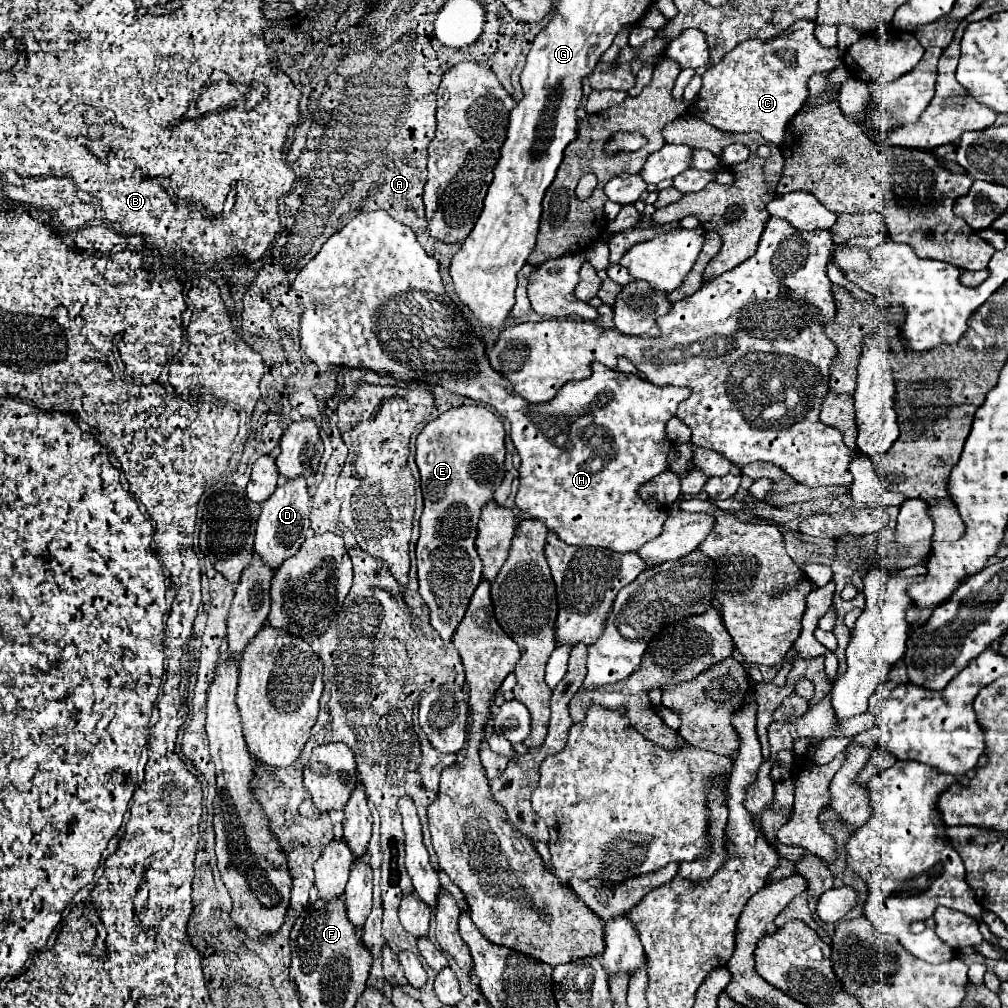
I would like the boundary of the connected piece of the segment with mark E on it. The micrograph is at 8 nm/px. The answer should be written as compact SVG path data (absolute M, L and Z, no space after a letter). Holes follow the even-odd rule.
M456 407L434 421L424 425L416 439L416 465L422 477L422 495L424 495L424 513L420 517L420 537L416 543L416 565L418 565L418 581L420 581L420 595L430 609L430 625L438 633L444 643L450 643L458 623L464 619L468 609L470 597L482 579L482 559L476 551L476 531L478 519L482 515L482 507L494 499L496 485L502 483L506 475L504 467L504 425L498 415L494 415L486 407ZM432 543L442 543L430 549Z

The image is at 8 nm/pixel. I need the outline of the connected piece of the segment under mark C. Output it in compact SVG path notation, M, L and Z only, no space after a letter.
M798 19L782 35L768 40L749 39L734 47L724 59L702 75L702 91L694 103L694 115L720 131L756 131L766 141L782 143L786 123L806 103L806 81L814 71L836 69L840 51L824 49L814 37L814 21Z

